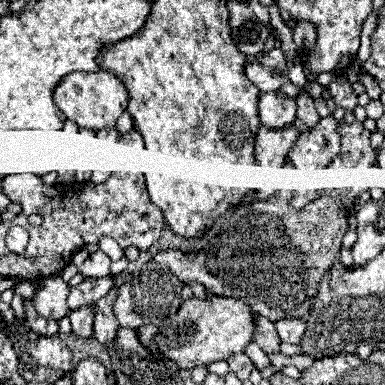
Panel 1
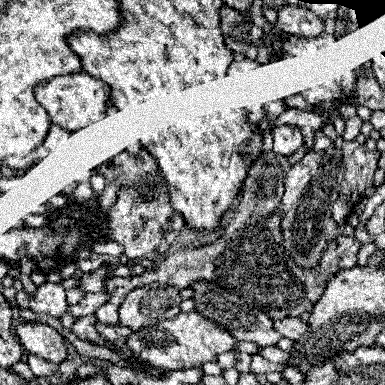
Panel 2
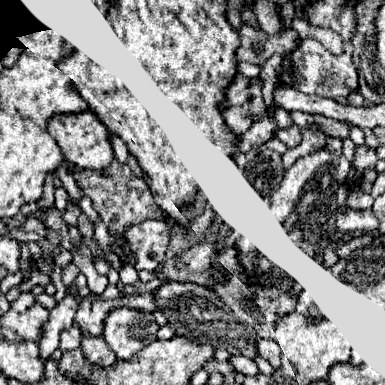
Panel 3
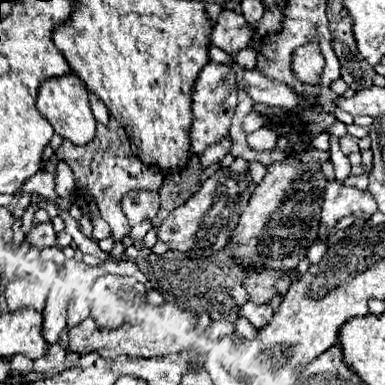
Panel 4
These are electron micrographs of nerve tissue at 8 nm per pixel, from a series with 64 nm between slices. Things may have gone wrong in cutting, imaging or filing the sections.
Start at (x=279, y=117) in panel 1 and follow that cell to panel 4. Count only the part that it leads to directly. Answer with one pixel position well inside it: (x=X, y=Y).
(x=263, y=140)

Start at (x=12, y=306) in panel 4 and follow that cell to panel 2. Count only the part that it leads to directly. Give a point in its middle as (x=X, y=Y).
(x=50, y=300)

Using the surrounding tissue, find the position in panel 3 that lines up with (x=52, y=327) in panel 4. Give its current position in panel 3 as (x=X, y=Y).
(x=42, y=352)

